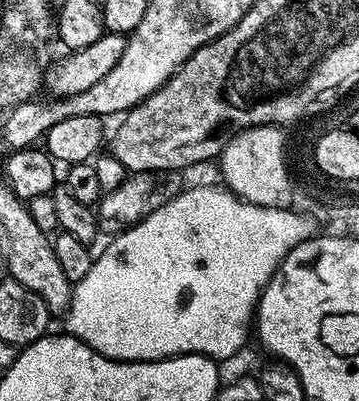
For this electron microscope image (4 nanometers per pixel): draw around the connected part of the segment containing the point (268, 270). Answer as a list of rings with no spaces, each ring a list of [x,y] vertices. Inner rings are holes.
[[[194,186],[183,194],[167,197],[165,204],[156,208],[144,220],[140,220],[132,228],[128,228],[123,234],[117,235],[114,242],[102,255],[95,257],[91,264],[91,270],[79,282],[73,283],[70,307],[64,314],[66,326],[65,333],[79,338],[84,344],[88,344],[96,352],[100,352],[106,358],[115,358],[117,362],[159,362],[161,358],[175,358],[177,354],[202,354],[206,358],[223,360],[238,354],[246,337],[252,334],[252,319],[256,314],[258,298],[263,288],[270,283],[270,278],[278,270],[278,265],[286,259],[288,252],[296,248],[301,242],[307,242],[313,238],[311,222],[306,218],[294,217],[290,208],[280,206],[257,206],[251,202],[237,198],[229,188],[218,186]]]

